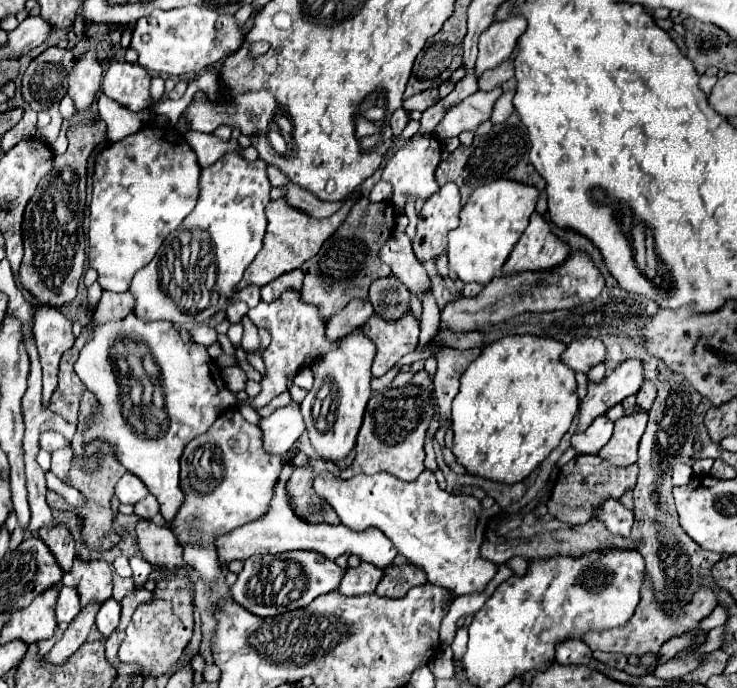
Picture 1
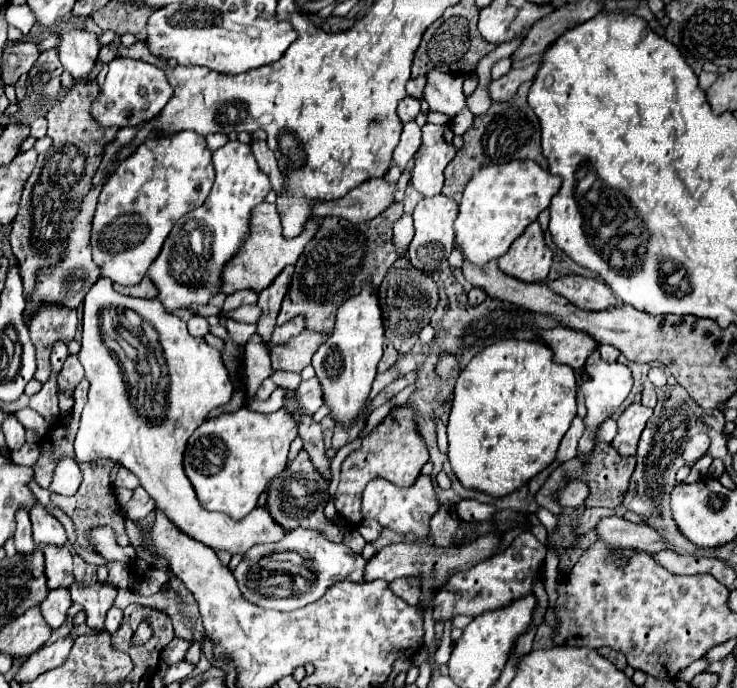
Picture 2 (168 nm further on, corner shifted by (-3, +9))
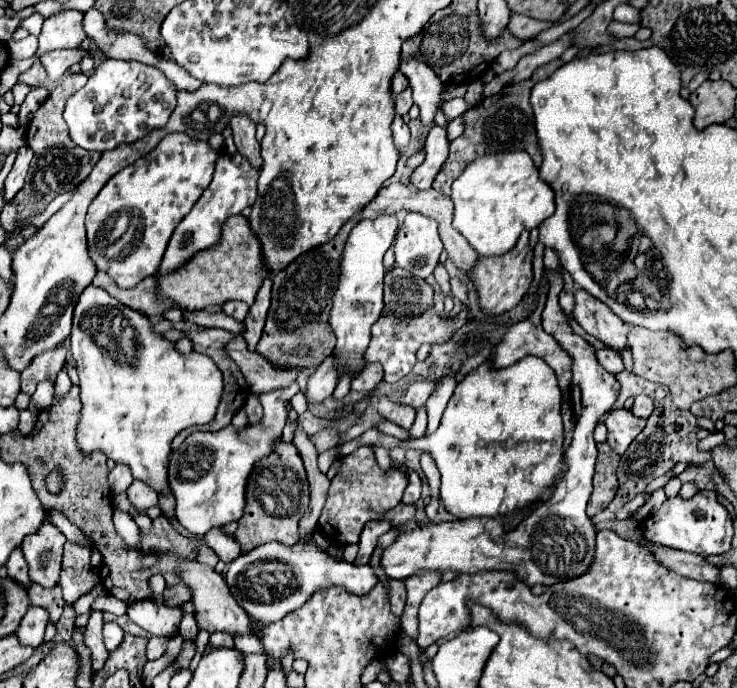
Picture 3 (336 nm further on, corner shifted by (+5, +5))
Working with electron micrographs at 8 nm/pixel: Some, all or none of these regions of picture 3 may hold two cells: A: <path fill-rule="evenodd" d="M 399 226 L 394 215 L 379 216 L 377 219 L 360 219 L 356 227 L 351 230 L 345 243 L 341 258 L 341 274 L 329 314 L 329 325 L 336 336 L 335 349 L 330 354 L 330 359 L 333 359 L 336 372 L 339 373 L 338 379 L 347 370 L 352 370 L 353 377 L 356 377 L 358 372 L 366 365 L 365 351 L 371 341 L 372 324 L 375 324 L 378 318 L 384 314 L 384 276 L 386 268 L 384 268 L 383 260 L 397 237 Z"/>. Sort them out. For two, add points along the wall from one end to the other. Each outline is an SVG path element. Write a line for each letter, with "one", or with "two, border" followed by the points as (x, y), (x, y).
A: one

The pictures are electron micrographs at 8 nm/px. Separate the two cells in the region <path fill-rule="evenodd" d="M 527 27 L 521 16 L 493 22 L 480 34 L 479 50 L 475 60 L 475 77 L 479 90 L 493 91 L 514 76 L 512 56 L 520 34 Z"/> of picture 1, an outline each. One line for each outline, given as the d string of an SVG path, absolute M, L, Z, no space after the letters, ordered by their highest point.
M512 16L505 21L493 22L480 34L479 50L475 60L475 77L495 69L504 61L511 60L520 34L527 27L527 21L521 16Z
M513 60L504 61L495 69L490 69L482 73L480 78L477 78L479 90L484 92L493 91L501 87L506 81L514 76Z

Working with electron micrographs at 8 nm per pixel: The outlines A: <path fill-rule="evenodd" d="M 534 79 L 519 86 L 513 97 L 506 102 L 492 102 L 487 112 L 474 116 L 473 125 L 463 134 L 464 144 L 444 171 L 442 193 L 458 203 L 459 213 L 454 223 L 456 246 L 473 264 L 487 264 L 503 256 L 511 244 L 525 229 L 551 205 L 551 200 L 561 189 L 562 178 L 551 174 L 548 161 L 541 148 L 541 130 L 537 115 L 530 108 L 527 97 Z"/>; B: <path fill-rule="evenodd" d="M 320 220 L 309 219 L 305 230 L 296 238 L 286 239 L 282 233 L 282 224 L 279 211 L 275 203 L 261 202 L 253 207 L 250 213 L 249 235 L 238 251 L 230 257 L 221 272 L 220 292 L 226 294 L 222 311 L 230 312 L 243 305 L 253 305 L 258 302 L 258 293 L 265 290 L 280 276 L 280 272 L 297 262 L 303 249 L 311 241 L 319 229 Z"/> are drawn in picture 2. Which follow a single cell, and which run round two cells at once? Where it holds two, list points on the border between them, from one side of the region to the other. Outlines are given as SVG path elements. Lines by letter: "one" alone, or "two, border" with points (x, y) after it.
A: two, border (547, 169), (533, 159), (527, 158), (482, 167), (464, 185), (459, 203)
B: two, border (258, 292), (248, 288), (238, 289), (226, 296)

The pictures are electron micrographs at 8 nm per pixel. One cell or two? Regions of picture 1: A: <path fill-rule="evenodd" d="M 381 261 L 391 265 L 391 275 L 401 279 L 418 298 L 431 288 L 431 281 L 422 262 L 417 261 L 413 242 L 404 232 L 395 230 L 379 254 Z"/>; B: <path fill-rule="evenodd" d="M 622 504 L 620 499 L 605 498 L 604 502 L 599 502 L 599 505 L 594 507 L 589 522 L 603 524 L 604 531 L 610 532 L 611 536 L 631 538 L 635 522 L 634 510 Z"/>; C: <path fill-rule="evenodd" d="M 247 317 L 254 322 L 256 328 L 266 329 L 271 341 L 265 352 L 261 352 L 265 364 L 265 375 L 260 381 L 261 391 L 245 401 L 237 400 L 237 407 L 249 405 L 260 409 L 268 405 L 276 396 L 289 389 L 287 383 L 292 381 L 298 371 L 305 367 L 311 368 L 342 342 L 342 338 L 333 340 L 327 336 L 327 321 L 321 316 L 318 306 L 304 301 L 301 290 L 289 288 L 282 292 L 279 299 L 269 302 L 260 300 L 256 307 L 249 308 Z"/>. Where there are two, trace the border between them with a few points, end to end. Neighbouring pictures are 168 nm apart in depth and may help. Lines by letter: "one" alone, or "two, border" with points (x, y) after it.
A: one
B: one
C: one

